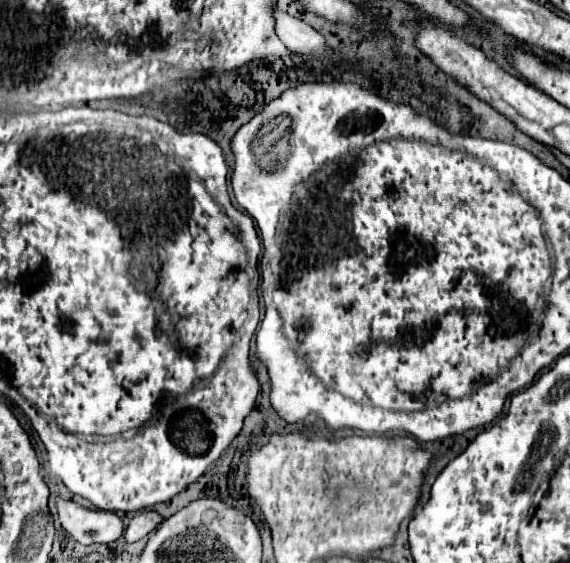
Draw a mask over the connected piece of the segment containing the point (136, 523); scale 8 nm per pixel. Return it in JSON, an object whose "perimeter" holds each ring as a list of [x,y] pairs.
{"perimeter":[[[137,511],[135,517],[129,521],[129,525],[125,527],[123,537],[127,543],[135,543],[145,535],[149,535],[159,523],[161,523],[161,517],[155,511]]]}

